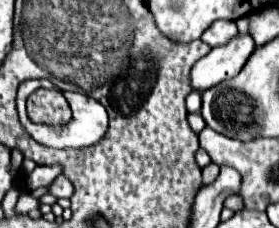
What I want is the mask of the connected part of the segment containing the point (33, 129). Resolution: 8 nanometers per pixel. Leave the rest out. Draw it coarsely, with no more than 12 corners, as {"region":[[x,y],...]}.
{"region":[[19,90],[19,120],[49,148],[91,148],[107,132],[107,110],[81,92],[67,92],[67,126],[33,124]]}

